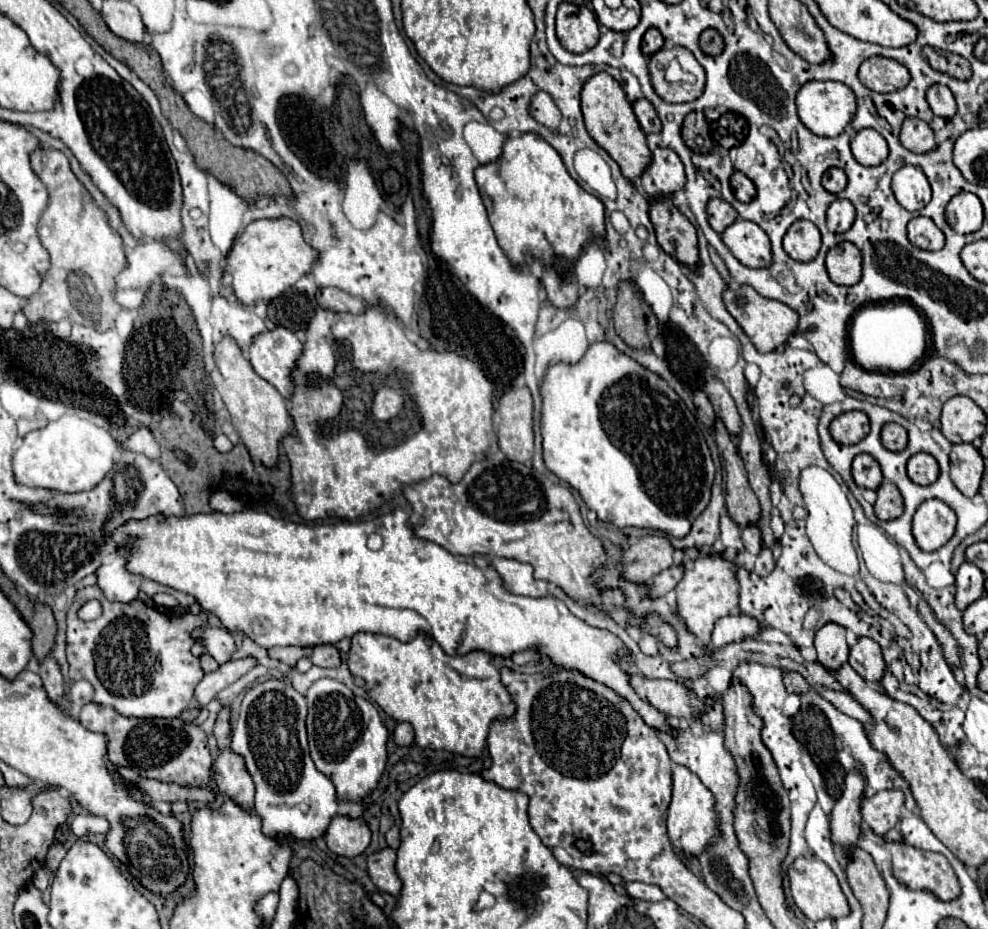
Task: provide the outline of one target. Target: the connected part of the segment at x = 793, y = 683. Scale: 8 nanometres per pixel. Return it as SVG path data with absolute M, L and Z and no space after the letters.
M784 671L784 685L786 685L788 693L792 693L792 691L794 693L804 693L806 689L810 689L806 679L796 671Z

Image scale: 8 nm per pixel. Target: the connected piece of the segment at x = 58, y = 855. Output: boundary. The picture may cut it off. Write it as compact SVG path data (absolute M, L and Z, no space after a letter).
M58 842L53 843L50 846L50 849L48 849L45 866L48 867L48 869L52 869L52 871L56 871L60 865L60 861L64 859L66 853L67 851L64 848L64 845L60 845Z

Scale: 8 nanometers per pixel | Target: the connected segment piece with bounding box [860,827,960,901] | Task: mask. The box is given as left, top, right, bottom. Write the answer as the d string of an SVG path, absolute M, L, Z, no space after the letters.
M862 827L862 835L864 839L870 839L874 841L876 845L882 845L886 849L890 849L892 853L892 873L894 877L906 885L908 889L924 889L924 891L930 891L934 897L938 897L940 901L952 901L960 895L960 883L958 883L958 877L952 869L952 865L948 863L948 859L942 855L942 853L934 853L934 851L922 851L922 849L916 849L916 847L910 847L906 845L904 841L886 841L884 837L876 835L872 829L868 827Z

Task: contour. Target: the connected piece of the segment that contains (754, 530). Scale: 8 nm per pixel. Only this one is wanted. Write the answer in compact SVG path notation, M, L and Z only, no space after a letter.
M746 525L742 529L742 543L746 547L746 551L758 555L762 549L762 537L760 537L760 529L756 525Z

